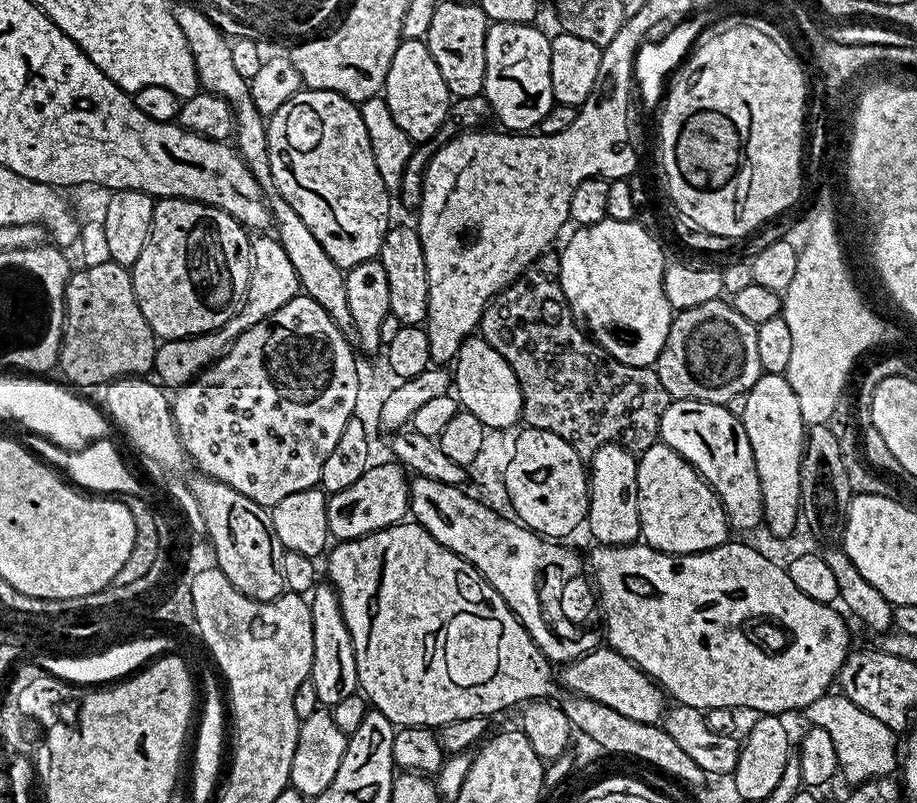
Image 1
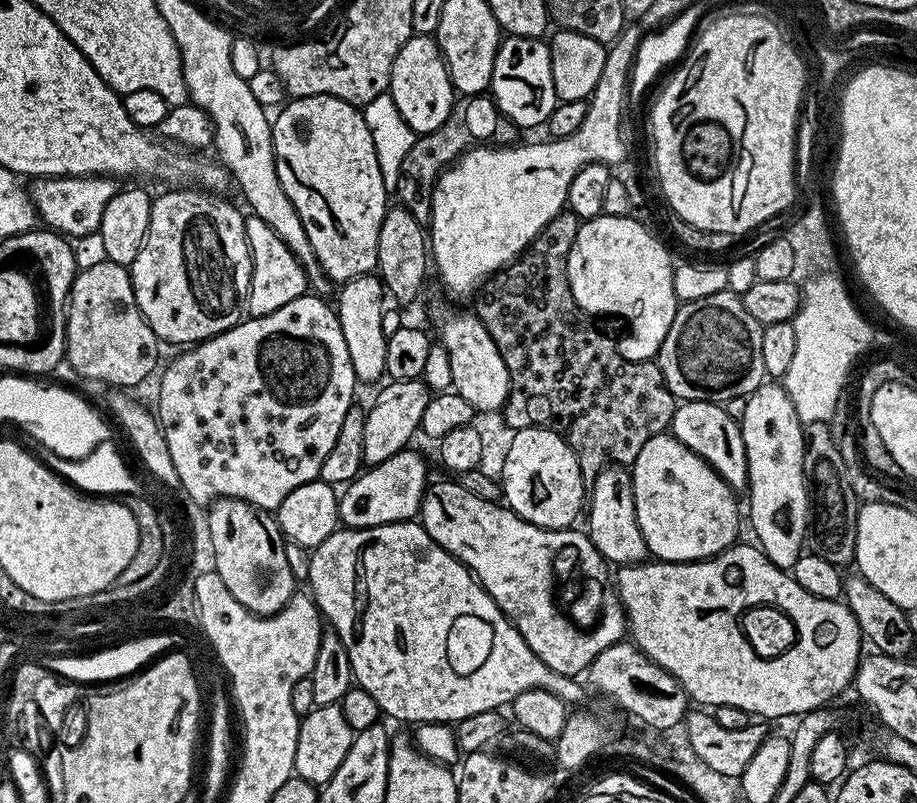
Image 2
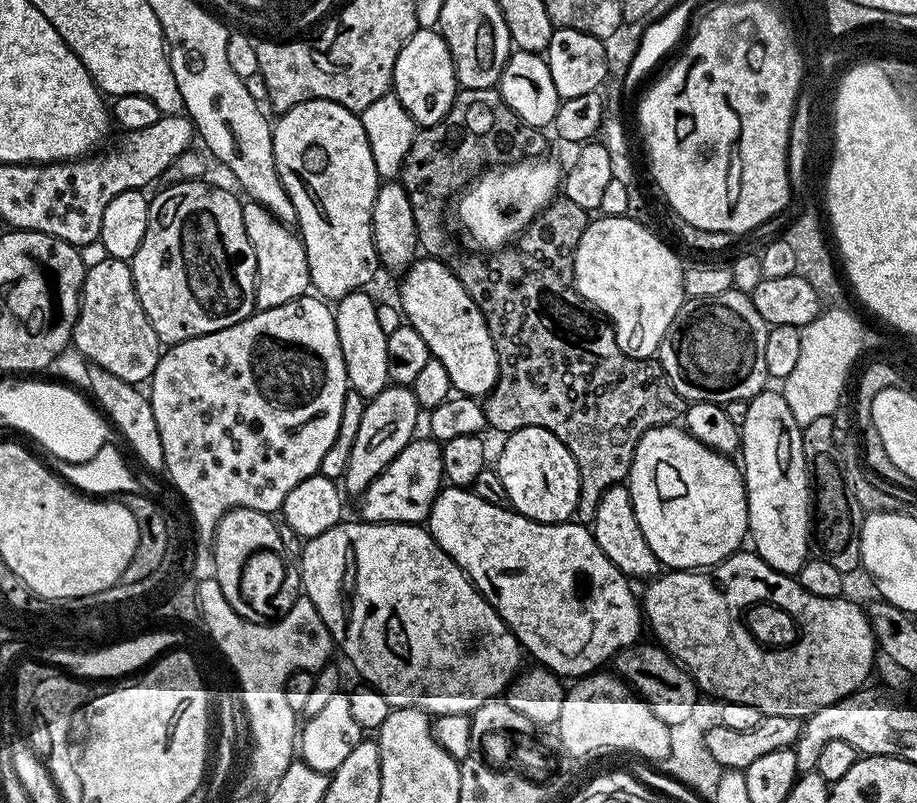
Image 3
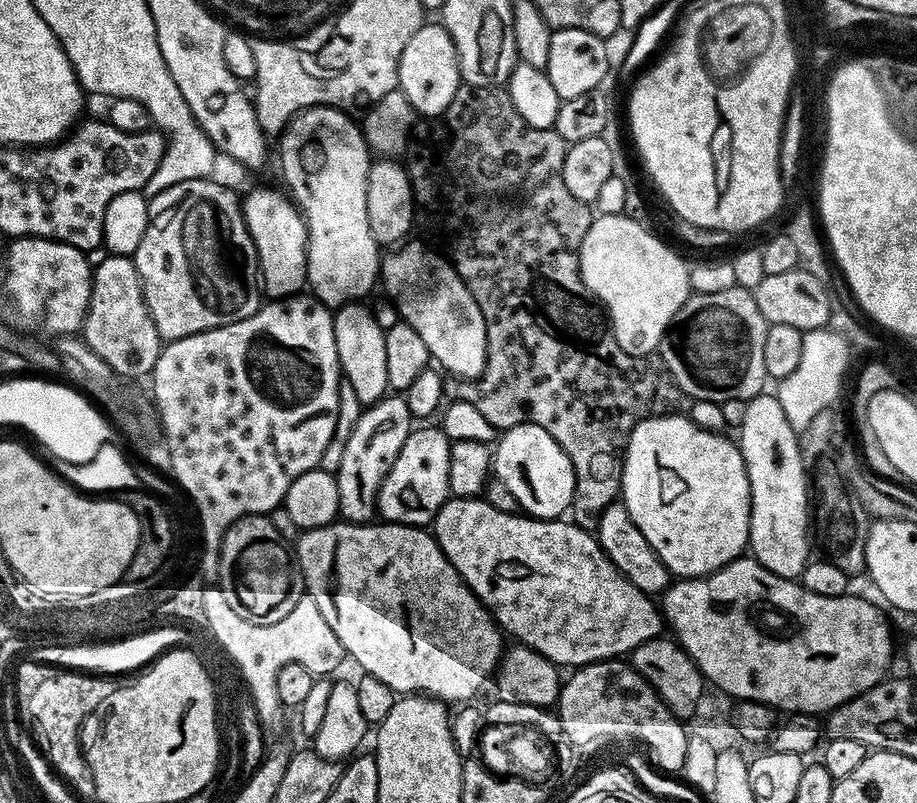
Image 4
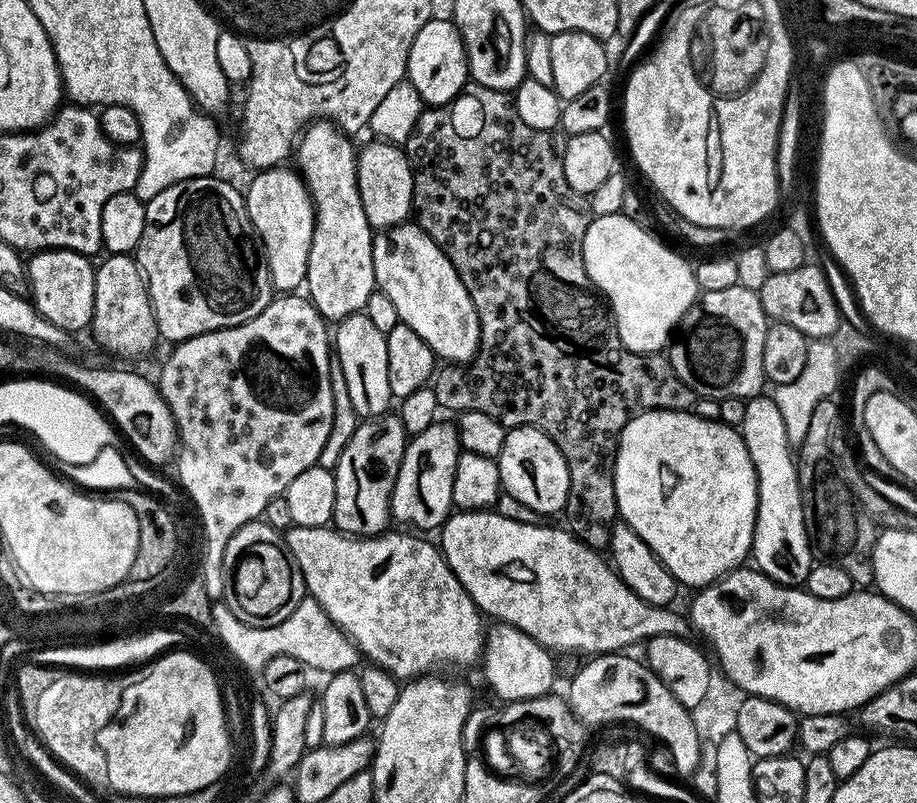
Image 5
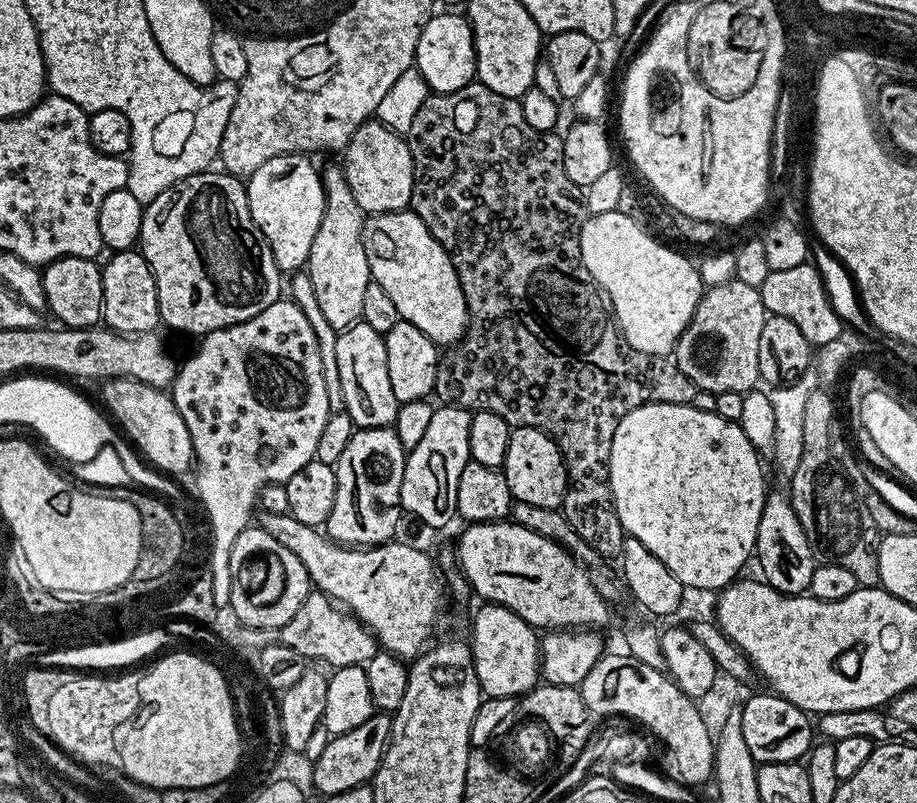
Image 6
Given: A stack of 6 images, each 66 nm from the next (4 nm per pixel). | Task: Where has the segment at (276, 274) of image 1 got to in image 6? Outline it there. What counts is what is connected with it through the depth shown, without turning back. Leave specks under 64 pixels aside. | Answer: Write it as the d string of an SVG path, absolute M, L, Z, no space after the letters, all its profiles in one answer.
M291 152L288 156L270 158L254 170L254 174L247 177L248 201L250 214L254 222L262 230L268 240L270 250L274 254L274 262L279 266L281 273L291 274L301 271L308 263L310 246L314 246L314 234L318 234L318 226L324 217L324 182L321 169L311 155Z

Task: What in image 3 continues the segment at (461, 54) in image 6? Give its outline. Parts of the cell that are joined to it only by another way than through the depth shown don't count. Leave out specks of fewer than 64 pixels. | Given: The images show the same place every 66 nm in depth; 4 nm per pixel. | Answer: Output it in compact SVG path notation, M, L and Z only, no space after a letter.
M417 28L415 34L404 43L398 54L398 62L394 62L392 88L418 126L434 126L452 109L458 91L456 67L444 37L436 28Z

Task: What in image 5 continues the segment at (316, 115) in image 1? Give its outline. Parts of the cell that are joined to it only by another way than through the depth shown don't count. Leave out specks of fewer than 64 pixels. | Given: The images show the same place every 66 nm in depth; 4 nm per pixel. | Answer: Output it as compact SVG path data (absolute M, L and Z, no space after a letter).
M320 118L303 129L294 149L295 167L304 177L312 205L316 207L306 296L328 322L339 322L350 314L365 311L372 292L377 291L372 253L374 229L366 218L366 210L362 210L362 198L358 194L358 148L348 140L351 140L349 133Z

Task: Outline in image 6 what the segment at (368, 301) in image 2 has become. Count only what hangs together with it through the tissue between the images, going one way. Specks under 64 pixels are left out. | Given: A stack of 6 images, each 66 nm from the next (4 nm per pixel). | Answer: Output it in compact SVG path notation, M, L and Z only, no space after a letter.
M361 322L350 326L336 338L336 357L338 358L338 378L342 382L342 398L346 398L346 410L353 425L362 428L386 428L395 425L396 409L394 389L390 387L390 370L386 370L386 346L384 337L373 327Z

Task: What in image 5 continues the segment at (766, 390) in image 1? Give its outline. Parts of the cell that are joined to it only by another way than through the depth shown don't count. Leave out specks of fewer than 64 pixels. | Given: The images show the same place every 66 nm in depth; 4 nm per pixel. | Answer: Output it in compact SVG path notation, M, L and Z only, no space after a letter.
M771 395L753 396L745 406L742 435L750 462L756 467L758 506L752 539L751 559L759 571L765 572L776 584L800 586L807 581L814 563L814 553L808 543L804 511L800 497L800 479L796 473L797 457L794 445L786 438L782 413Z

